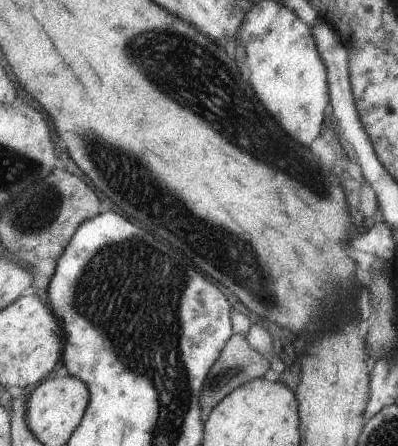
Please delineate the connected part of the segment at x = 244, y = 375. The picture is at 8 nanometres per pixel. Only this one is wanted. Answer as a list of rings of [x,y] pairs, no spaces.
[[[234,333],[233,337],[226,343],[225,349],[222,350],[220,358],[214,362],[214,366],[206,376],[205,385],[202,386],[202,396],[200,398],[202,418],[207,421],[214,408],[242,384],[256,378],[264,378],[268,374],[270,366],[272,364],[270,364],[268,357],[252,348],[246,335]]]

